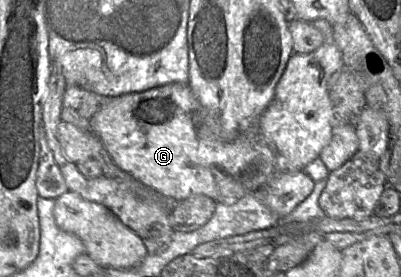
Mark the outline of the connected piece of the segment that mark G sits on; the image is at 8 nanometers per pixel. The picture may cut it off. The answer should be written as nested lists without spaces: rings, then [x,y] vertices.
[[[324,19],[314,20],[312,24],[323,34],[325,42],[313,52],[294,52],[291,55],[271,103],[253,127],[232,141],[206,139],[198,135],[198,103],[189,85],[181,83],[112,98],[88,120],[91,132],[101,140],[108,155],[121,170],[175,202],[192,196],[206,196],[216,203],[232,205],[246,194],[262,189],[277,173],[304,170],[307,164],[320,156],[331,140],[334,124],[329,80],[344,65],[342,52],[334,42],[332,26]]]

